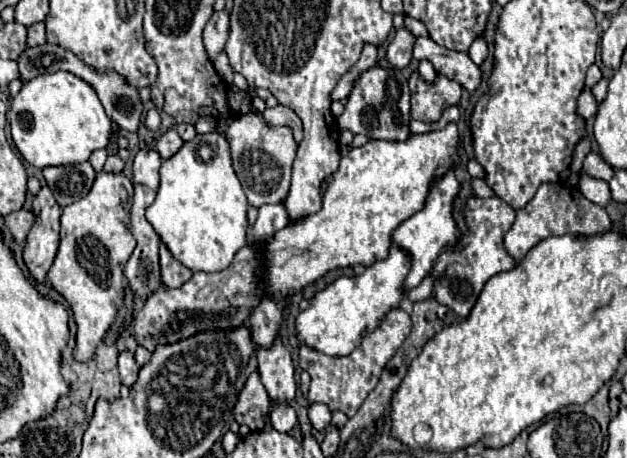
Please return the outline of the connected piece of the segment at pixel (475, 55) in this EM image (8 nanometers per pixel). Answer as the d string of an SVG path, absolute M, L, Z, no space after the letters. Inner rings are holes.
M479 38L479 40L473 42L473 46L469 48L469 56L471 56L471 60L475 64L481 64L485 60L485 56L487 56L487 44L485 44L483 38Z

